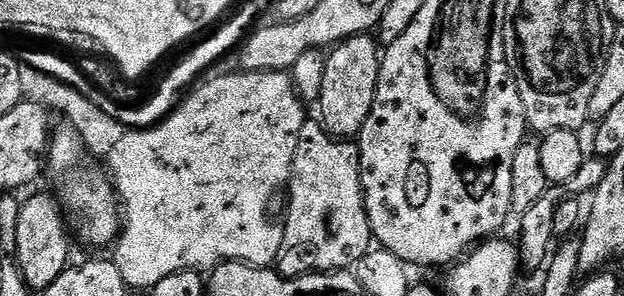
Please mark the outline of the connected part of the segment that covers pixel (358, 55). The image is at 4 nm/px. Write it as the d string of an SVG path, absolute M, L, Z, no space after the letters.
M373 35L348 37L346 41L328 50L325 59L327 71L323 73L323 91L319 108L322 117L320 120L332 137L356 138L361 132L363 123L367 123L367 115L371 115L371 107L375 103L382 56L382 46L378 38Z

